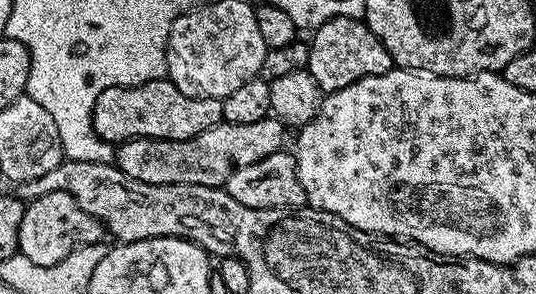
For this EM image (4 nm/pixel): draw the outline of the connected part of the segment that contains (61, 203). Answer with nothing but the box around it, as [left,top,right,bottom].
[19,192,105,266]

